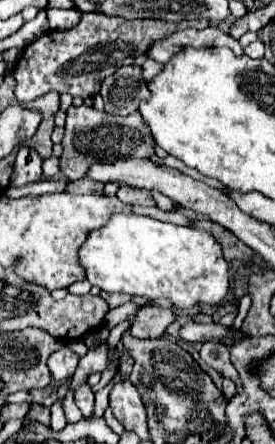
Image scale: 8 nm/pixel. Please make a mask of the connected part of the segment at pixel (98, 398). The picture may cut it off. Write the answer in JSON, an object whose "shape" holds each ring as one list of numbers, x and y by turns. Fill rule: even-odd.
{"shape":[[107,383,103,389,99,389,95,393,95,415,91,417,103,417,103,411,109,407,109,391,111,391,113,383]]}

